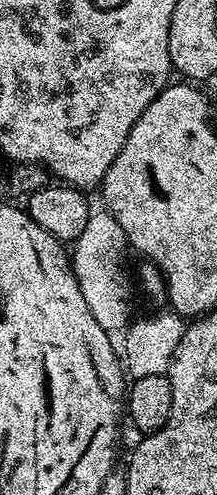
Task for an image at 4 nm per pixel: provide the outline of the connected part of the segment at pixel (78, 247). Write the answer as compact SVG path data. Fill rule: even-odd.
M106 211L92 212L90 219L86 219L86 228L82 235L78 235L70 249L72 270L78 279L78 287L82 287L86 307L90 307L90 315L98 319L98 327L102 327L109 335L126 330L134 317L134 281L133 278L132 281L128 278L128 253L130 254L130 246L118 219L114 219L114 215Z

